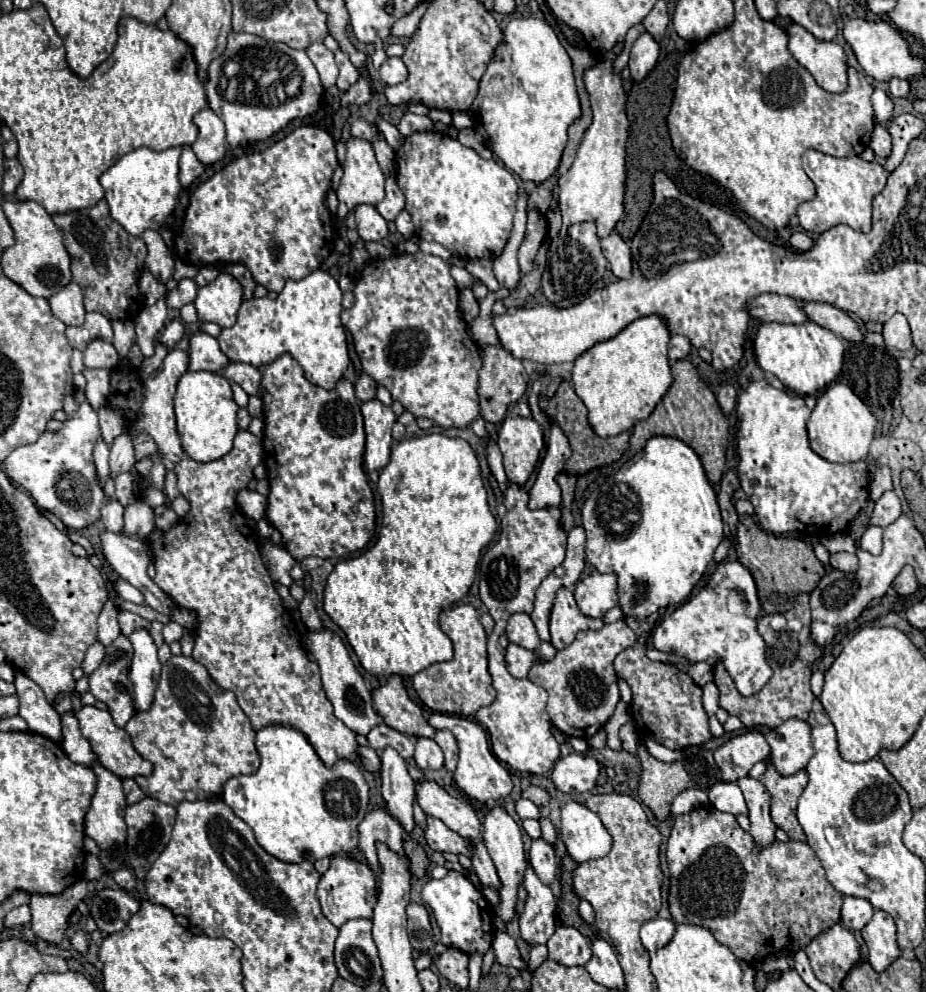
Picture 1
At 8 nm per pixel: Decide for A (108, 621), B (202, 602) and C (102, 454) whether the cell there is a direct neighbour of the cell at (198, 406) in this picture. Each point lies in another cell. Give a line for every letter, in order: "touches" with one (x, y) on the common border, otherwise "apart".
A: apart
B: touches (214, 459)
C: apart

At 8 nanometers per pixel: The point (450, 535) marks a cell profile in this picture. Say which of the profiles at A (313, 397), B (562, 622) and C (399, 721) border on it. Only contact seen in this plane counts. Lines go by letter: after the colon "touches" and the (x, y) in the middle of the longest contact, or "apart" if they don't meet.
A: touches (359, 551)
B: apart
C: touches (393, 675)

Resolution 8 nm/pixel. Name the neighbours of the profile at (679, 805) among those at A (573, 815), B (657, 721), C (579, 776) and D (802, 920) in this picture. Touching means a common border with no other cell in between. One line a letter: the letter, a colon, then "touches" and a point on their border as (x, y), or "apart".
A: apart
B: apart
C: apart
D: touches (690, 810)

